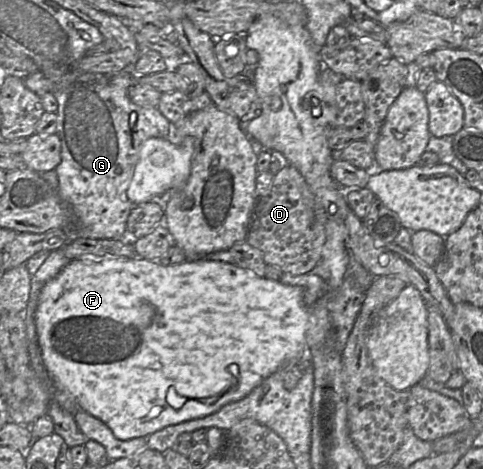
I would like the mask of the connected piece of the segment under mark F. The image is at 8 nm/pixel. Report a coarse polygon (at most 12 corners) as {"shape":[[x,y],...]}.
{"shape":[[71,260],[53,383],[147,438],[299,366],[304,287],[221,261]]}

